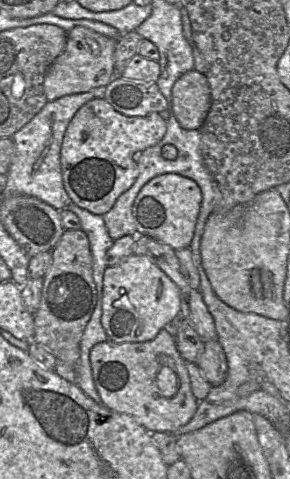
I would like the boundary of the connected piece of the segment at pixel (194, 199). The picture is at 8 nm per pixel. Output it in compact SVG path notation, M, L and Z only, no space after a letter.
M165 173L149 180L136 196L132 214L139 235L170 245L174 250L189 248L202 201L198 184L176 173Z

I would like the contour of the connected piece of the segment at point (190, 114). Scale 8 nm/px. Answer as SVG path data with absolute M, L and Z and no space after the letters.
M195 69L182 74L173 84L172 111L186 130L200 129L210 108L210 88L206 76Z

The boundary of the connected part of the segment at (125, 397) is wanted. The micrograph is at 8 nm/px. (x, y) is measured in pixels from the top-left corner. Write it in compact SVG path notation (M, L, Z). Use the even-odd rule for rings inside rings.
M170 328L145 342L97 343L90 351L90 364L101 403L133 417L149 432L175 433L194 416L199 401L191 390L186 360L176 346Z

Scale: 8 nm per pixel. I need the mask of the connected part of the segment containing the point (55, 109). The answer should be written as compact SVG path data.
M91 90L47 101L27 124L11 136L14 143L14 153L3 196L13 194L33 196L59 211L70 205L72 201L63 185L60 163L63 137L68 124L78 109L97 95L97 90Z

